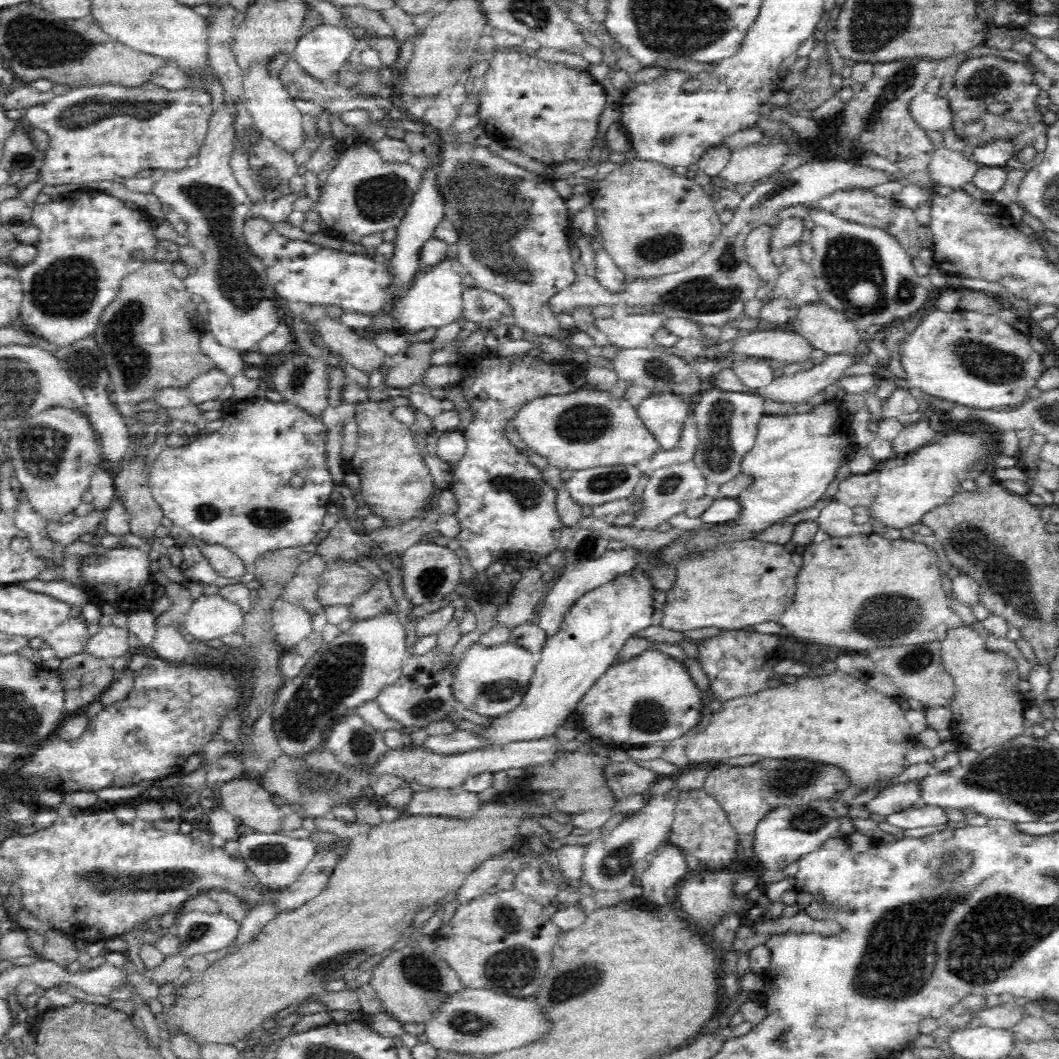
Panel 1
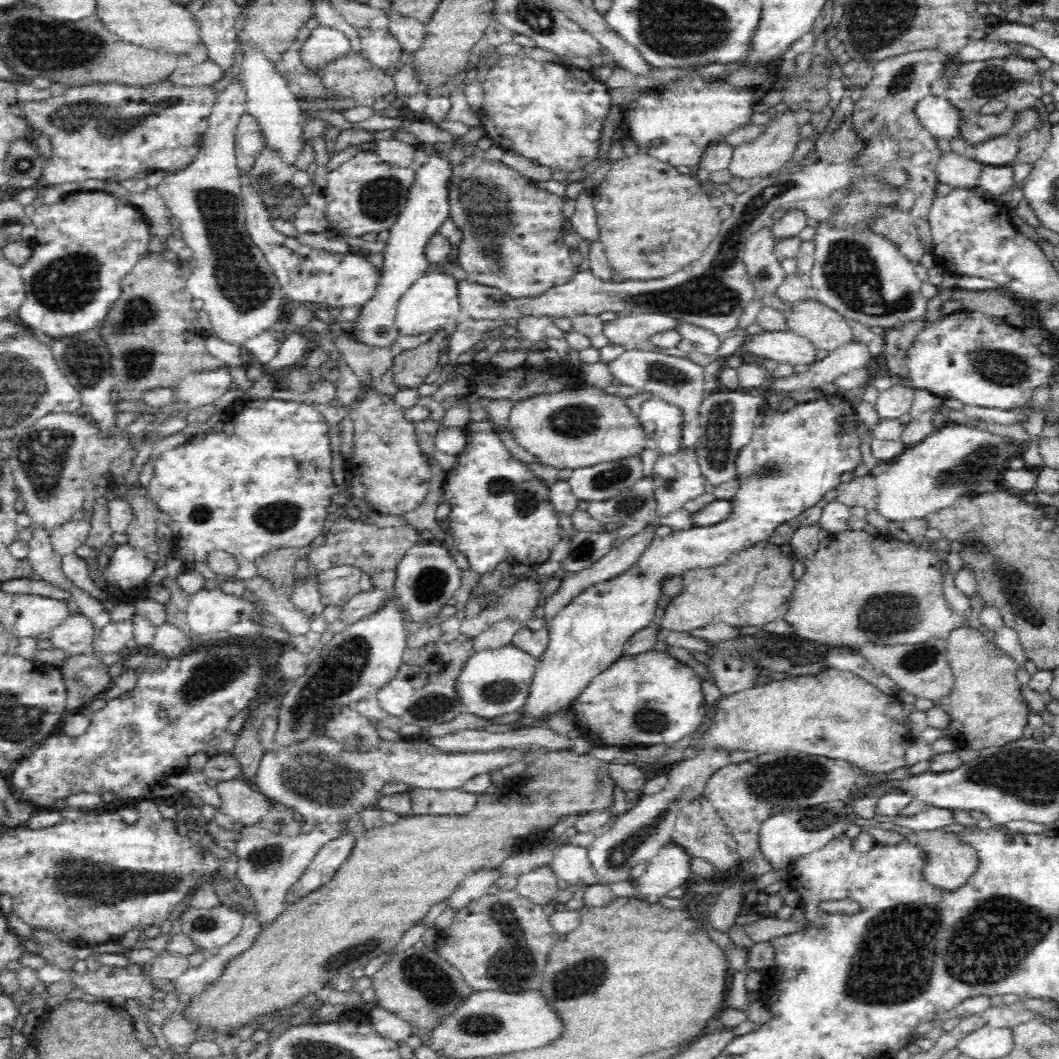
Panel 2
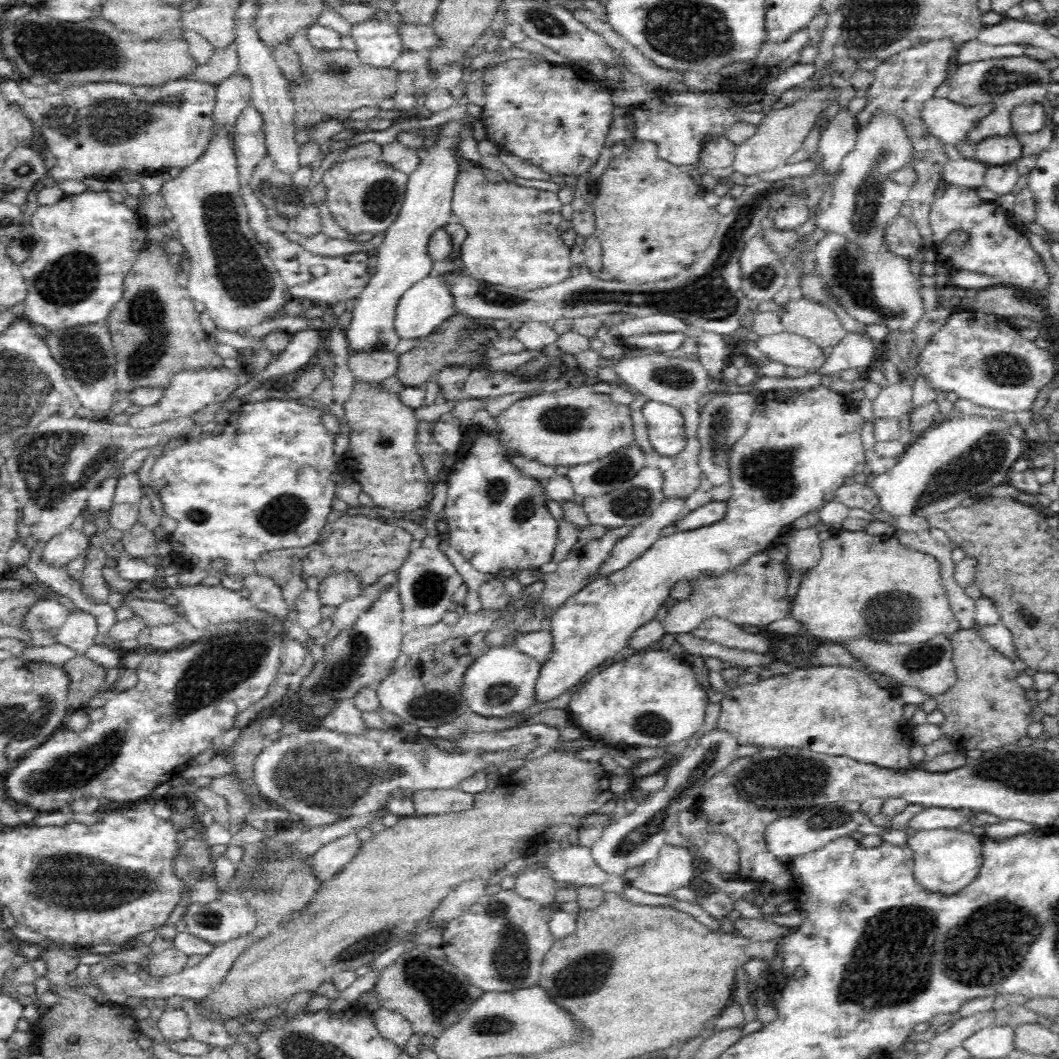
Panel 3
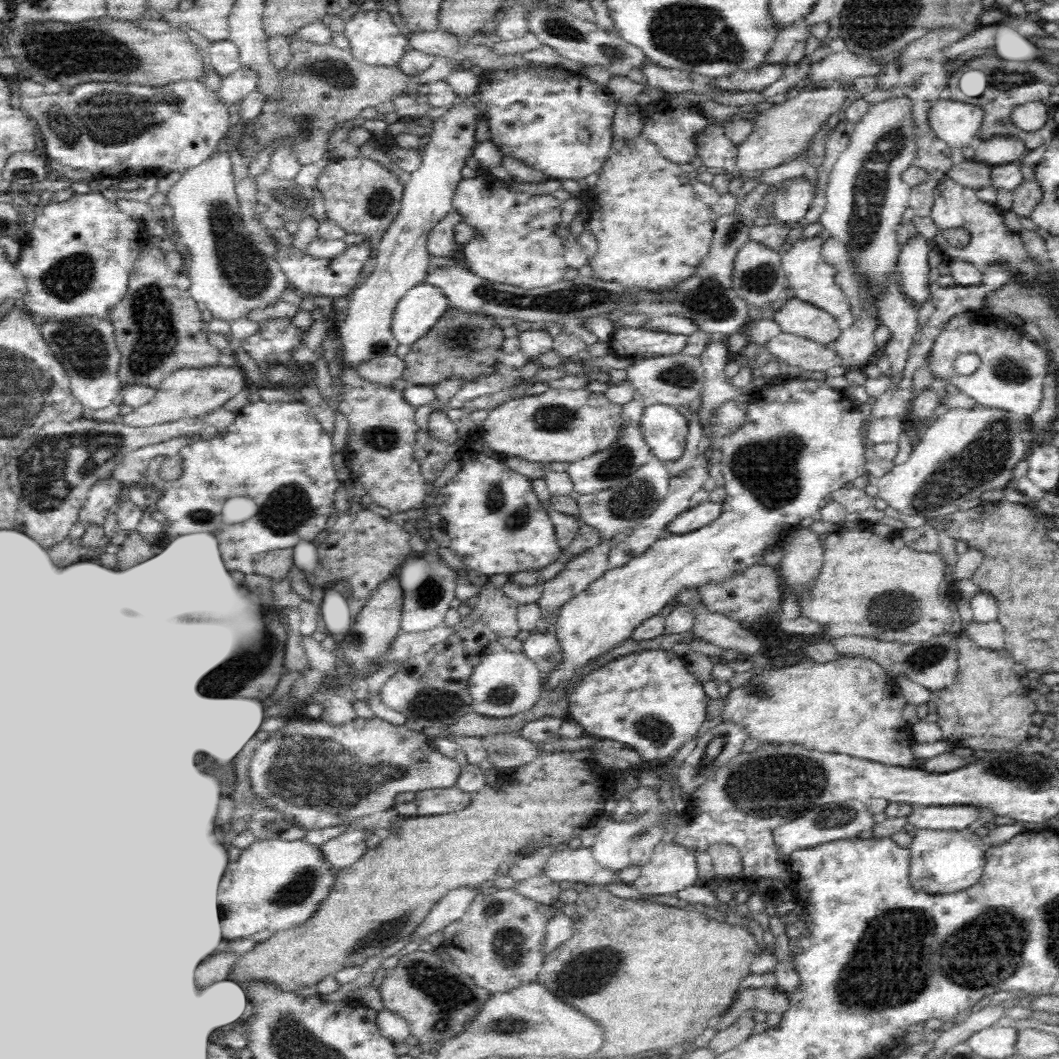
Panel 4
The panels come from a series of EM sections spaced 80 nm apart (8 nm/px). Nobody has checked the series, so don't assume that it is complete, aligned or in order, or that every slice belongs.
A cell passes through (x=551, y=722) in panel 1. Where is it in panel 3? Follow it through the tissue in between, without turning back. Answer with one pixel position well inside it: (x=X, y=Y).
(x=799, y=449)

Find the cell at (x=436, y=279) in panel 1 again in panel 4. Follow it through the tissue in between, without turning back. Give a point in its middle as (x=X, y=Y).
(x=422, y=308)

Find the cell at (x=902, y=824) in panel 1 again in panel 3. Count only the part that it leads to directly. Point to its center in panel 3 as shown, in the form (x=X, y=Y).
(x=927, y=819)

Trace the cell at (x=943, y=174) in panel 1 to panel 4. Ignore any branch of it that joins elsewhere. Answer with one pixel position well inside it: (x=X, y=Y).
(x=974, y=175)

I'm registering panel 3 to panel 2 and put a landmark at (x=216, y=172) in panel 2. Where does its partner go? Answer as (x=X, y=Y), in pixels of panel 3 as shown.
(x=216, y=172)

